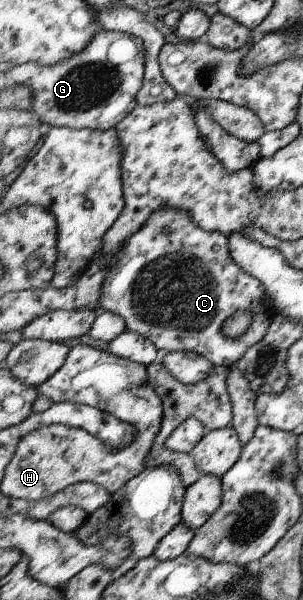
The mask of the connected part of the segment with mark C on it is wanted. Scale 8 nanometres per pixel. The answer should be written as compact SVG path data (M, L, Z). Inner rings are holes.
M167 206L155 212L145 228L125 242L123 252L115 258L111 274L105 280L105 292L101 298L103 311L117 312L125 317L129 331L139 332L155 342L160 350L172 352L193 351L213 360L215 364L231 367L255 343L264 339L271 321L276 316L275 306L268 296L264 284L246 273L233 262L229 254L228 235L209 232L195 224L187 210ZM237 310L251 312L251 326L241 338L227 338L221 332L221 324Z

